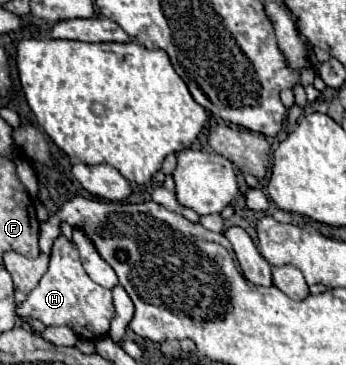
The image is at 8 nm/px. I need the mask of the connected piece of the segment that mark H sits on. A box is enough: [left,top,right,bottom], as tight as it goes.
[16,235,116,341]

